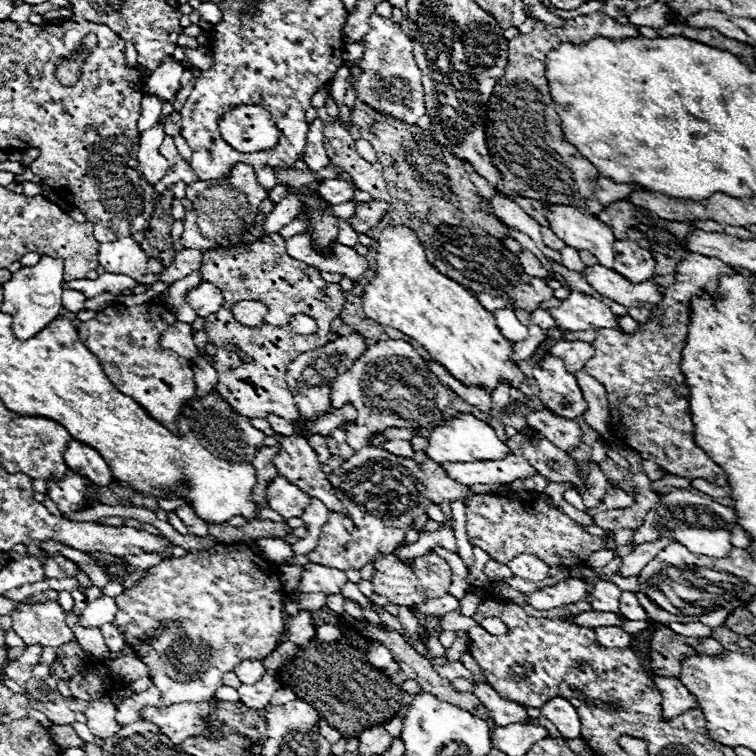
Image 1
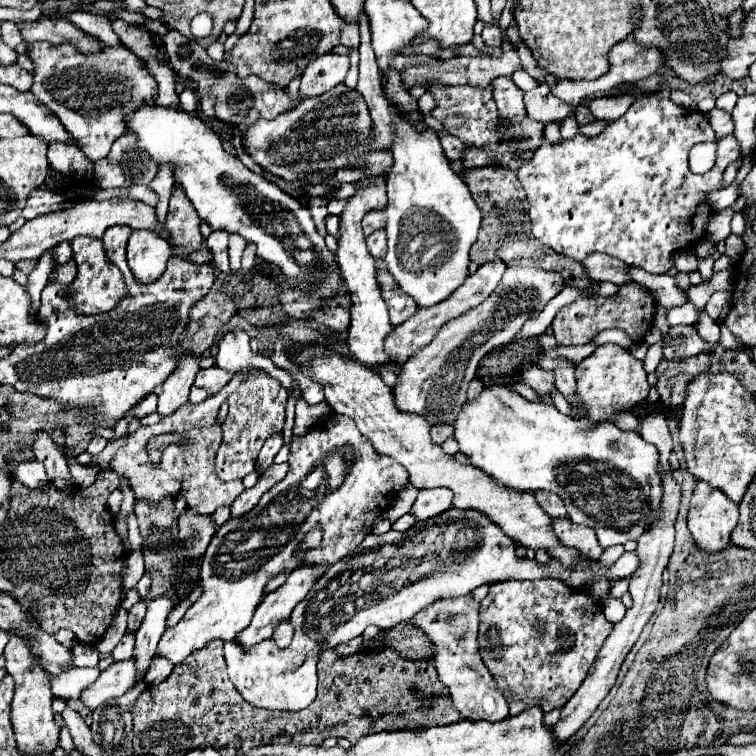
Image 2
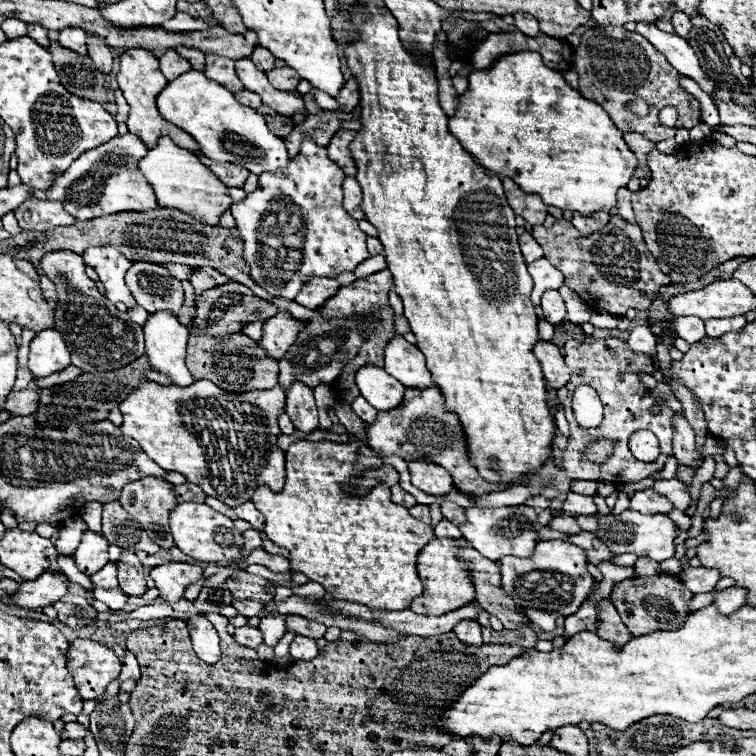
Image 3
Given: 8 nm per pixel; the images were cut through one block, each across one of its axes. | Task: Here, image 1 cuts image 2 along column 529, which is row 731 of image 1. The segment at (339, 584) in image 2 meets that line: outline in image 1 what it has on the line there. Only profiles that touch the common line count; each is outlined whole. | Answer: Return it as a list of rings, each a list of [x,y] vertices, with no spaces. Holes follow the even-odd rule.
[[[562,696],[548,700],[548,704],[544,704],[540,708],[540,714],[544,718],[548,718],[564,738],[578,738],[580,736],[580,728],[582,728],[580,716],[578,716],[576,708],[572,708],[572,704],[568,700],[564,700]]]

